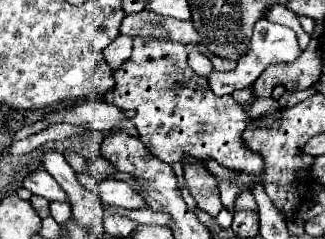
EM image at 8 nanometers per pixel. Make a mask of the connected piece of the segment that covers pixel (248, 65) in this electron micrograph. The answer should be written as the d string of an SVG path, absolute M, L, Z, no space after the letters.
M259 20L255 24L253 36L251 36L251 50L249 50L249 54L237 62L237 68L233 72L211 72L209 74L209 86L211 86L211 90L217 96L231 94L235 90L251 86L267 66L277 64L277 62L293 62L293 60L297 60L299 54L301 54L301 48L299 48L295 32L291 28L281 26L281 24L273 24L269 20Z

